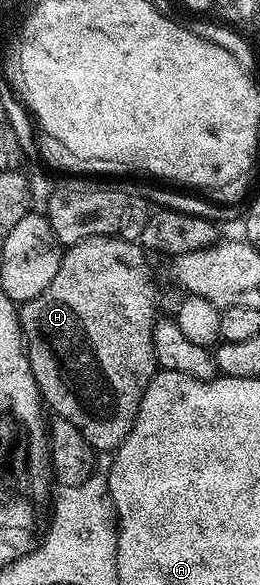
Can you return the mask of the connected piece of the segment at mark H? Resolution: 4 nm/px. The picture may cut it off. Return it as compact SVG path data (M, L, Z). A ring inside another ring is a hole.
M100 235L99 237L87 237L83 241L66 246L63 251L63 259L67 264L67 269L62 269L55 273L55 281L39 293L31 301L20 304L19 318L21 320L21 337L25 341L25 354L29 357L29 371L35 377L38 389L41 390L41 398L44 406L58 419L71 421L87 437L87 441L97 453L113 453L120 447L121 443L131 433L135 417L139 413L139 405L143 401L143 393L147 385L157 374L157 358L155 357L155 345L153 344L153 328L155 318L153 319L153 298L156 297L157 291L153 288L153 271L149 268L150 256L143 250L140 242L132 239L117 239L113 235ZM105 263L137 263L141 271L101 271Z

